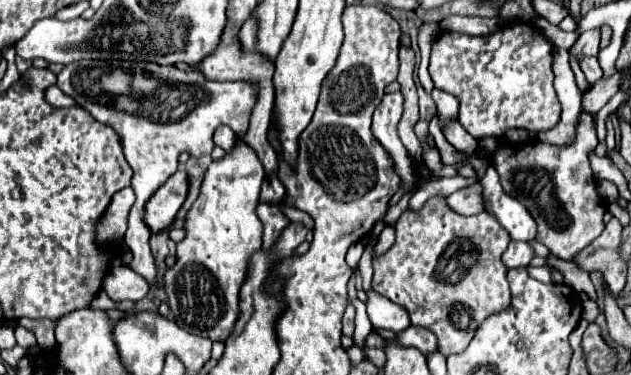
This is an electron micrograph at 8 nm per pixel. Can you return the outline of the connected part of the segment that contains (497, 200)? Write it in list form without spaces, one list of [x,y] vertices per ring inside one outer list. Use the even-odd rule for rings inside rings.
[[[491,165],[485,173],[485,177],[481,179],[481,187],[483,187],[485,211],[491,213],[499,221],[499,225],[509,233],[509,237],[513,241],[535,239],[537,229],[535,229],[533,217],[519,201],[515,201],[507,193],[503,193],[501,183],[499,183],[499,175]]]

